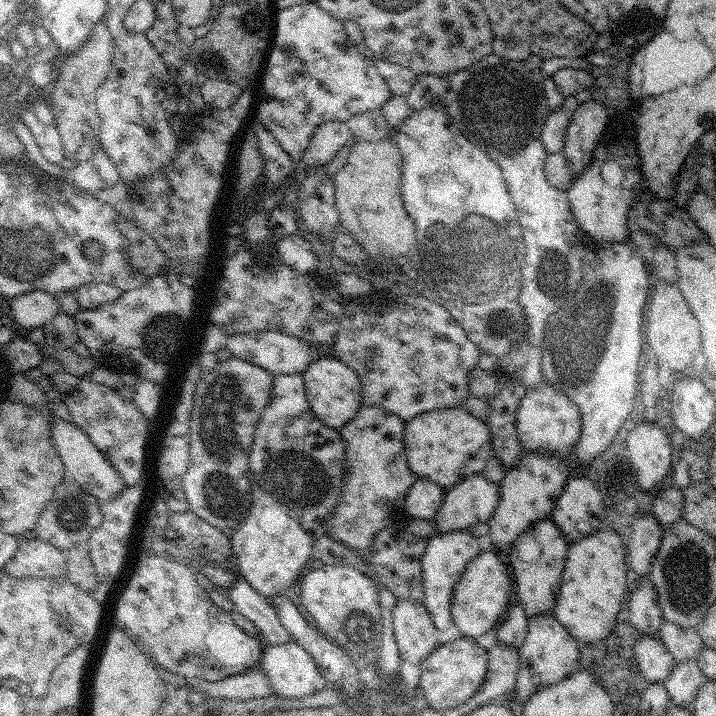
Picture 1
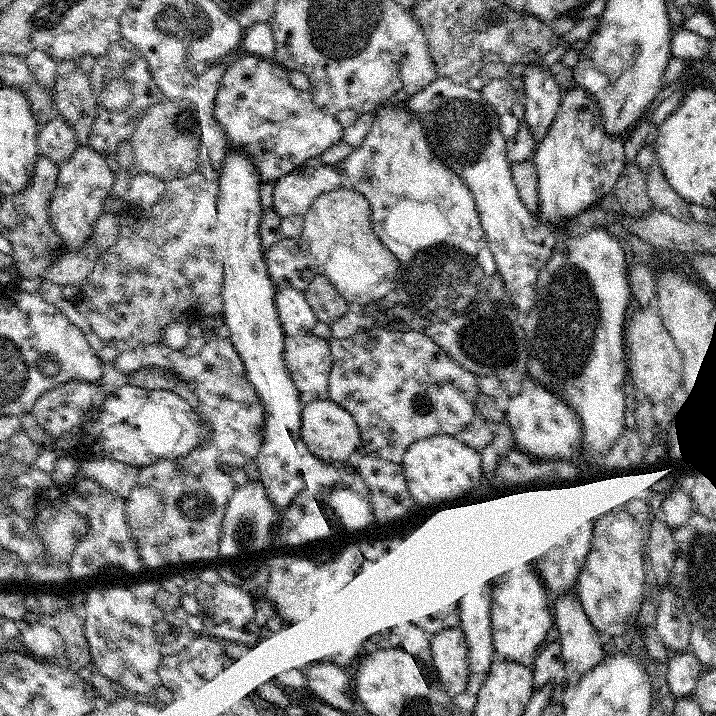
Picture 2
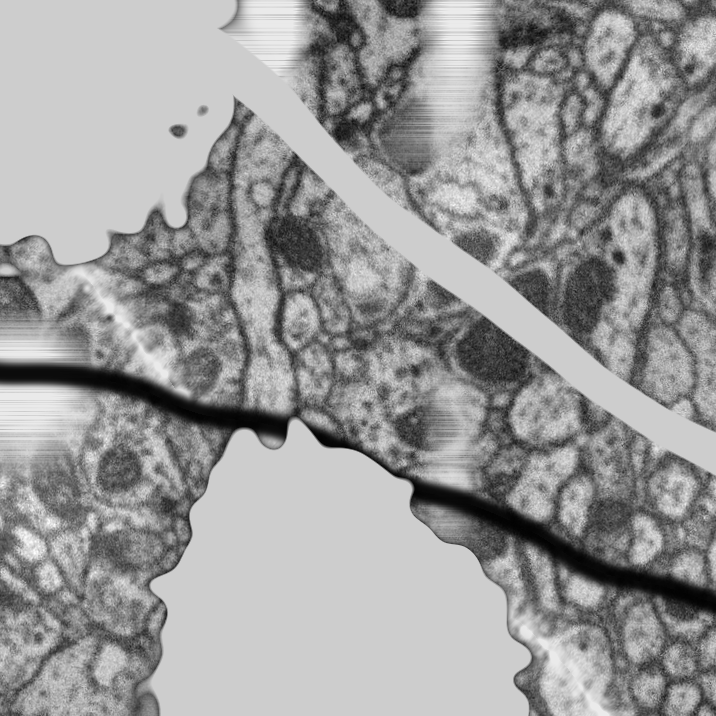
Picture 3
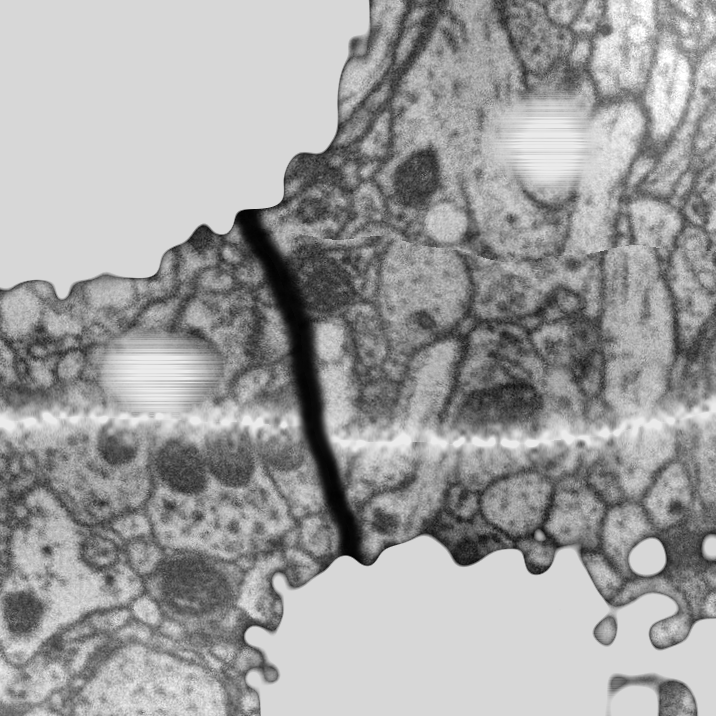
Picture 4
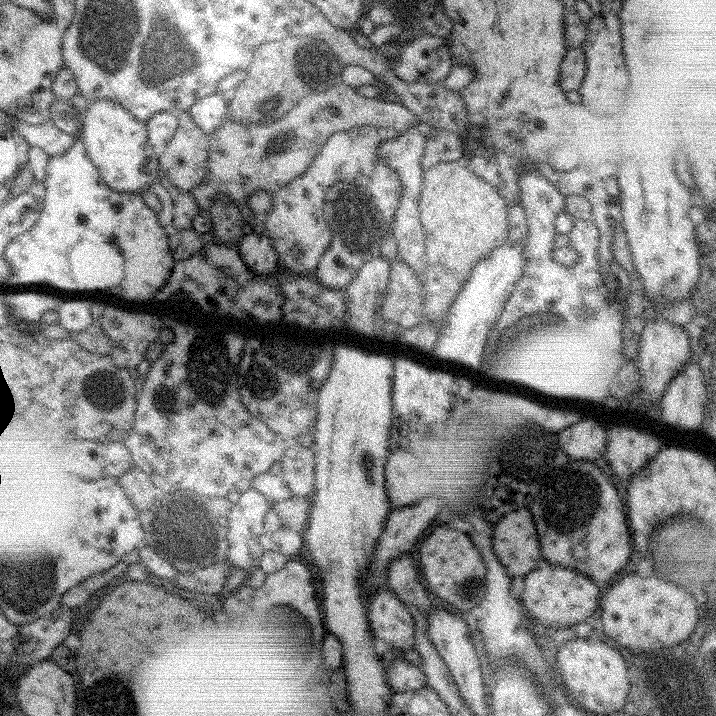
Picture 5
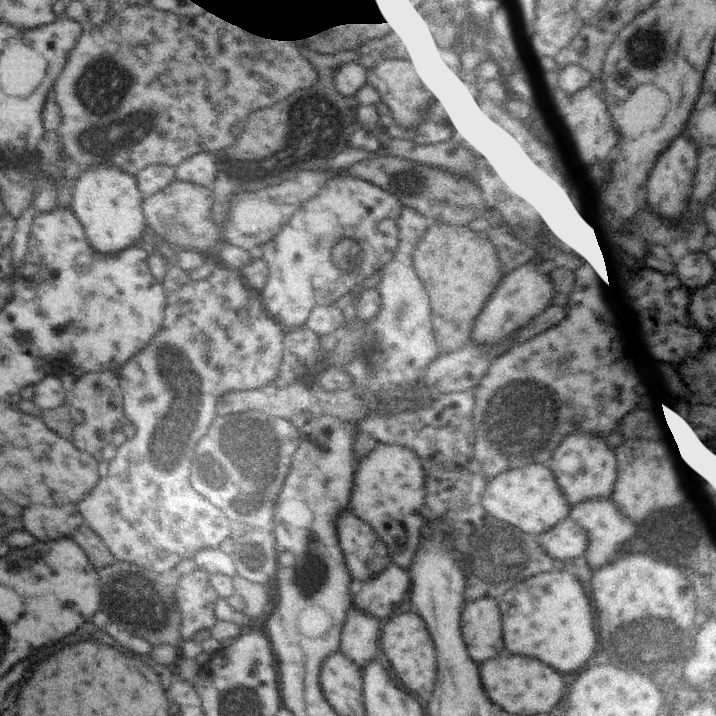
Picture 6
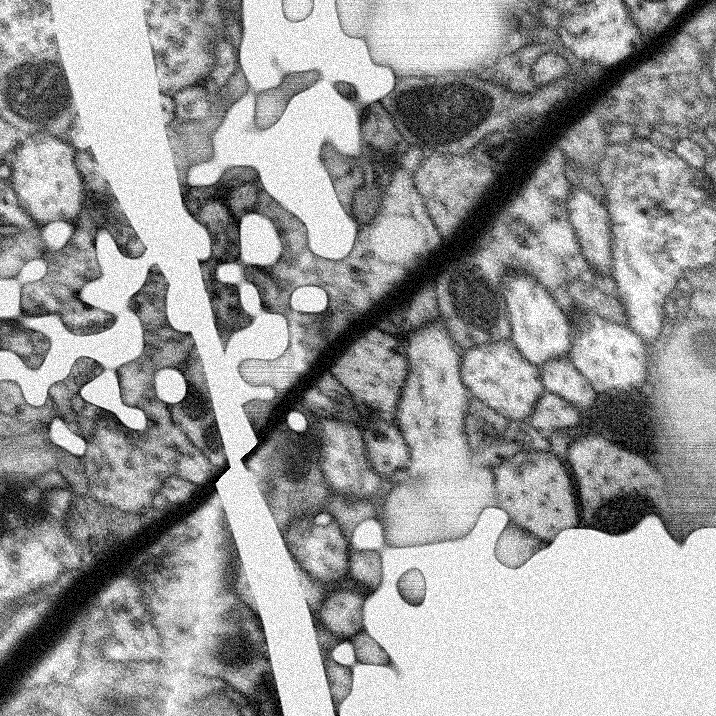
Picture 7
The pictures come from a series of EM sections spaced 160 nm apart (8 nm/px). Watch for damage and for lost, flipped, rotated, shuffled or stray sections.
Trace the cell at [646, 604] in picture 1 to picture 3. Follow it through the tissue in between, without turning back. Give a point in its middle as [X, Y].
[644, 638]

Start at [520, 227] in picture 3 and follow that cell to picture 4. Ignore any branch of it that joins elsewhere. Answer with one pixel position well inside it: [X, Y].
[461, 108]

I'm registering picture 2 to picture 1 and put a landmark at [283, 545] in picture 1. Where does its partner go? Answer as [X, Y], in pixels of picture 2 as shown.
[312, 601]

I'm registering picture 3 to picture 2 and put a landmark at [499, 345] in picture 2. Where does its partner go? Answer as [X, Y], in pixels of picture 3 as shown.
[500, 366]

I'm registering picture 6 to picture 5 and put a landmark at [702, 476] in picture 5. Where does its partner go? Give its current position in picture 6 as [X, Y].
[674, 592]

